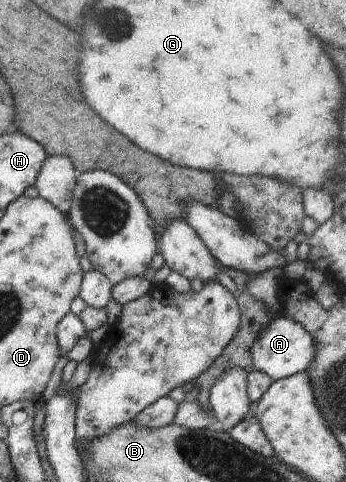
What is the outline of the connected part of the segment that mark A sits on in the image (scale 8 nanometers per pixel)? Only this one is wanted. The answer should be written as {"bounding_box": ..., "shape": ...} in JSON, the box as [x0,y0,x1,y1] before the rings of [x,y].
{"bounding_box":[250,316,316,381],"shape":[[[287,316],[274,319],[260,332],[250,348],[250,357],[257,371],[266,374],[272,381],[303,372],[312,363],[316,353],[311,335],[294,320]]]}

